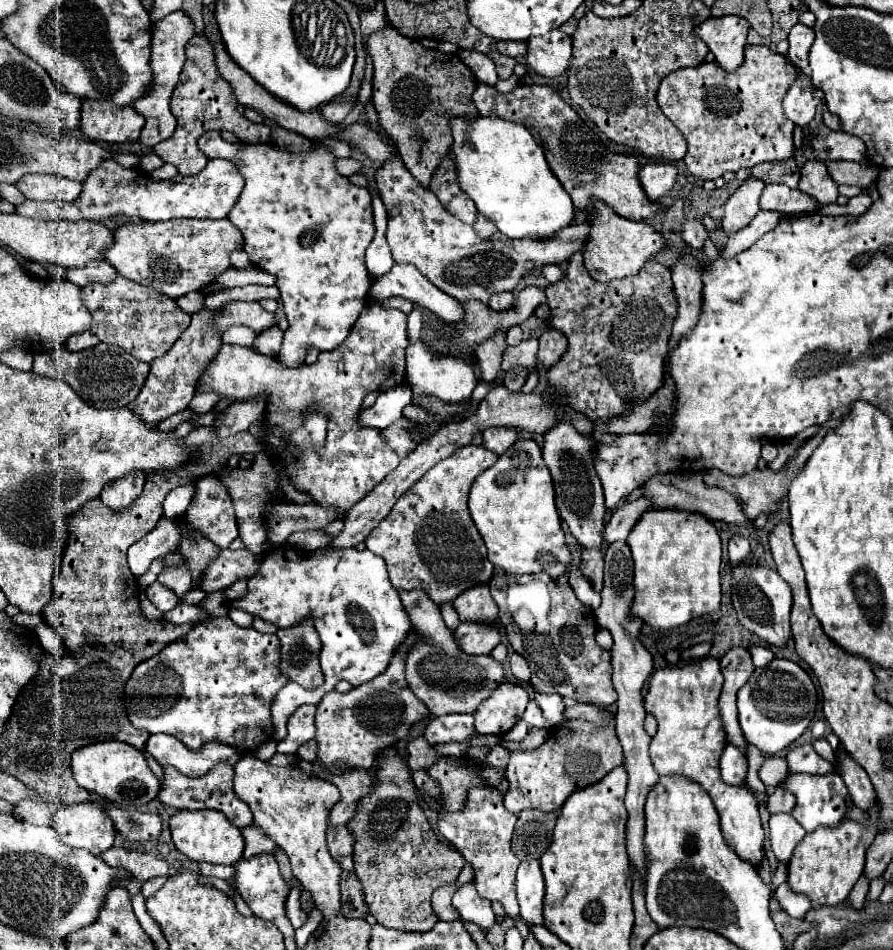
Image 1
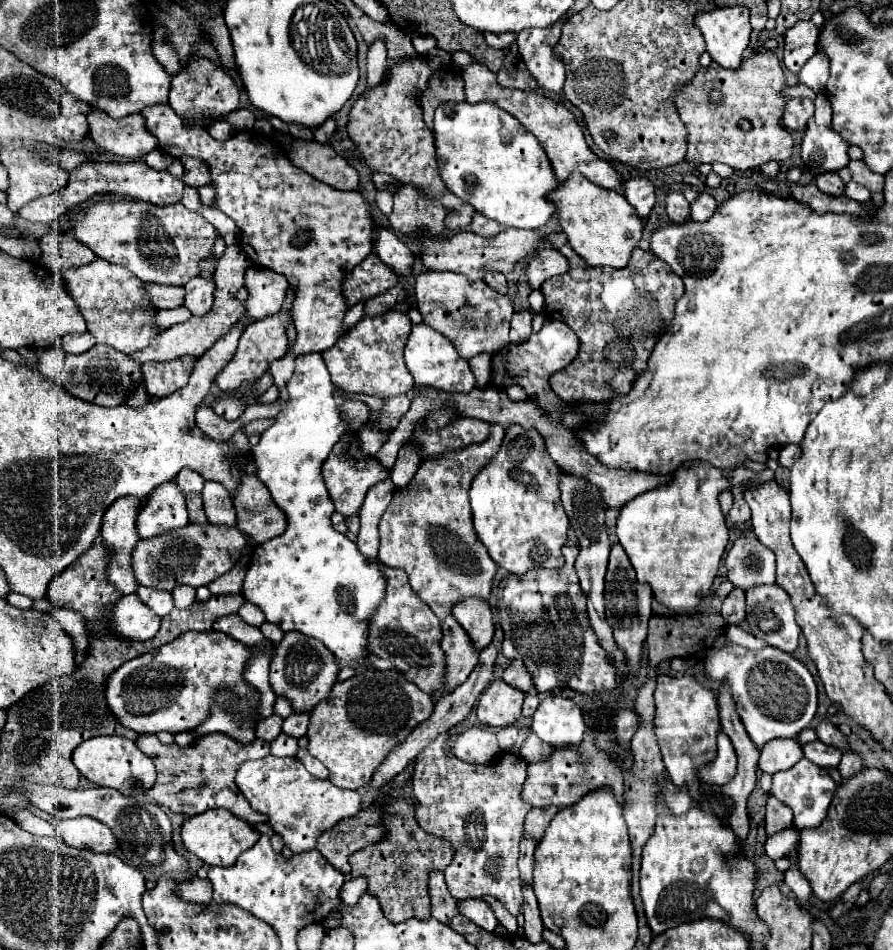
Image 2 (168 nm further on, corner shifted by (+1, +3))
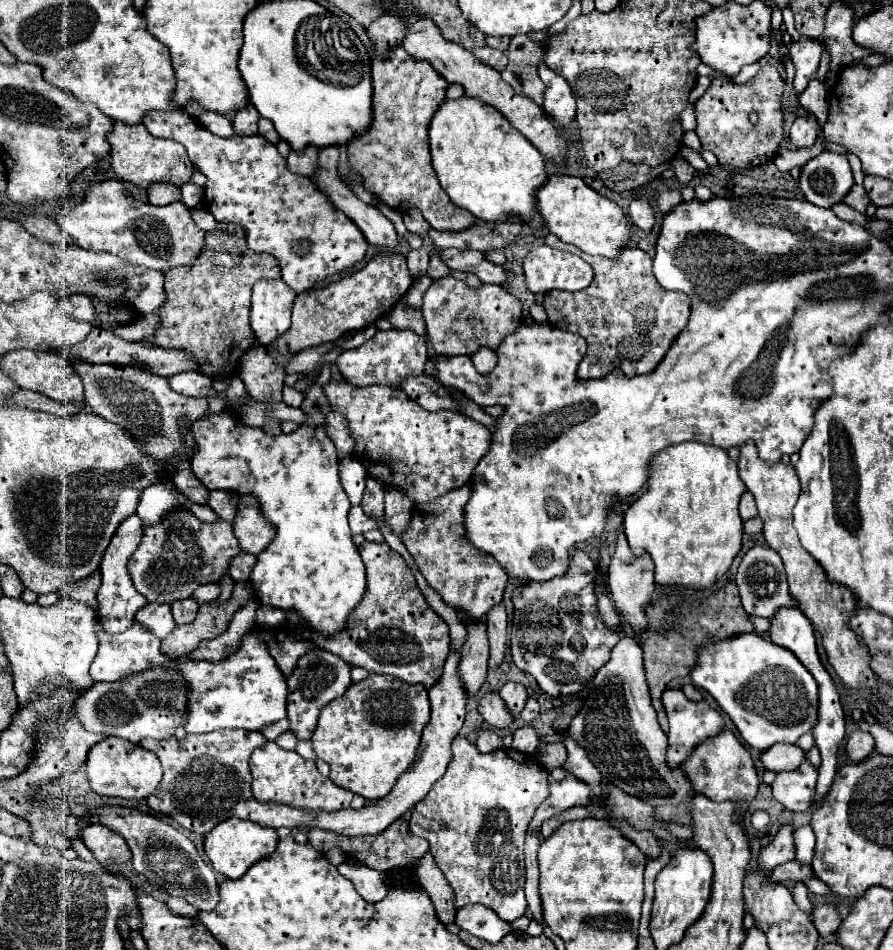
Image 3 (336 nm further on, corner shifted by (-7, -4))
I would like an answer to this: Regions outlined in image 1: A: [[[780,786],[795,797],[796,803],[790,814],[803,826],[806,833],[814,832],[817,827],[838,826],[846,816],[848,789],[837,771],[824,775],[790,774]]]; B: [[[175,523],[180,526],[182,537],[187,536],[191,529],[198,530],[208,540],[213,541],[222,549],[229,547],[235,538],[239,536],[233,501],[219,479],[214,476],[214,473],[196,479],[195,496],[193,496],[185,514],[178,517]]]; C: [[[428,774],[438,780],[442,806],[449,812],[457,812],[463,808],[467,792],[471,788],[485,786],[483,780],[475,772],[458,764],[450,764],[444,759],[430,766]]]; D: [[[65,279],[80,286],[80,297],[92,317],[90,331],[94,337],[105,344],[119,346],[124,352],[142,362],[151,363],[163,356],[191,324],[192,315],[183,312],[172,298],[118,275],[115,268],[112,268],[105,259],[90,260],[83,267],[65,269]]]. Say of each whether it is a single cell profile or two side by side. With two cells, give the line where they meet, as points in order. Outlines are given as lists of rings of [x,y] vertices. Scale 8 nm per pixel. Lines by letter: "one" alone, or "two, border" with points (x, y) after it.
A: one
B: one
C: one
D: two, border (117, 275), (110, 281), (92, 281), (80, 287)

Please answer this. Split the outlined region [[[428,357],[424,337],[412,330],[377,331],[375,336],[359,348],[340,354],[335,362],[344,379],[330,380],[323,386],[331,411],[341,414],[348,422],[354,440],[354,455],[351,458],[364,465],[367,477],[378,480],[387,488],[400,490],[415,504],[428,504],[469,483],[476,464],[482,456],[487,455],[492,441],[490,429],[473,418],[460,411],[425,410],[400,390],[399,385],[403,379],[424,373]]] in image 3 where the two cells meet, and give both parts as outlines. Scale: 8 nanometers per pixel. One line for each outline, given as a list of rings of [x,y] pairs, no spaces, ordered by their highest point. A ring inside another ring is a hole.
[[[390,329],[386,332],[377,331],[359,348],[341,353],[335,362],[343,380],[350,384],[358,387],[385,385],[398,388],[406,377],[424,373],[428,357],[424,337],[412,330]]]
[[[330,380],[323,386],[324,395],[330,403],[331,411],[344,416],[354,440],[354,455],[351,458],[364,465],[367,477],[378,480],[387,488],[396,488],[415,504],[428,504],[447,492],[469,483],[473,470],[482,456],[487,455],[492,441],[492,433],[486,426],[460,411],[425,410],[414,402],[400,387],[385,385],[358,387],[346,380]]]

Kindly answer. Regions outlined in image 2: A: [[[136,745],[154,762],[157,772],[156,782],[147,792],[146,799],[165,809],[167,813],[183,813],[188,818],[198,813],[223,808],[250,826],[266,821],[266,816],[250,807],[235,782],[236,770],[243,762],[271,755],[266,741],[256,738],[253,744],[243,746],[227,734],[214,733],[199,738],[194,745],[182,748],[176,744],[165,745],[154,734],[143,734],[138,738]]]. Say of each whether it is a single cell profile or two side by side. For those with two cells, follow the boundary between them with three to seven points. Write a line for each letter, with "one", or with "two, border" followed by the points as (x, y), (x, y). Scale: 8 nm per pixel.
A: one

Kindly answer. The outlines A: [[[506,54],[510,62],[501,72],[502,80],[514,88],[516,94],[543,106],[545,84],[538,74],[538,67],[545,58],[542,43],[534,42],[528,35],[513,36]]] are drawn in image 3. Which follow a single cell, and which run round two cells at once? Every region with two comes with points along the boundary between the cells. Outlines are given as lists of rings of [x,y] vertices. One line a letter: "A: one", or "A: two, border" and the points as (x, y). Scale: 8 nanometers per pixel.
A: one

